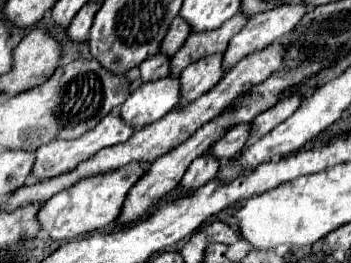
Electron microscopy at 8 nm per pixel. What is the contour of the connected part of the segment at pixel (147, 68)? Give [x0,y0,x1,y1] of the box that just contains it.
[140,54,168,82]

